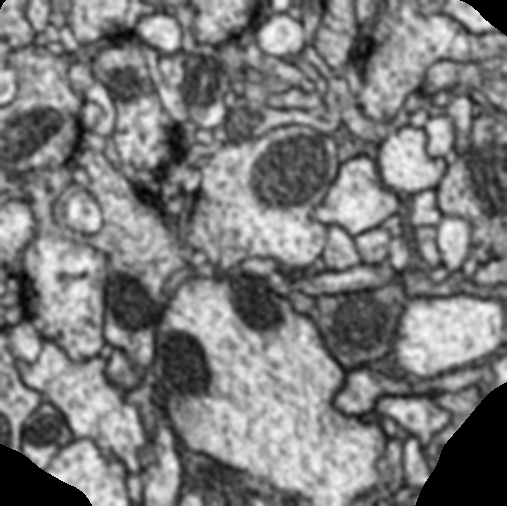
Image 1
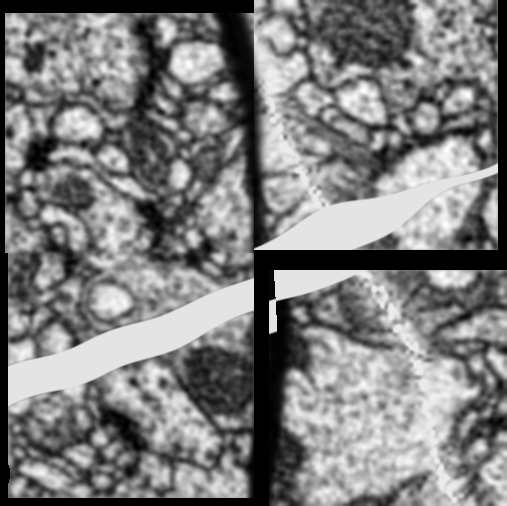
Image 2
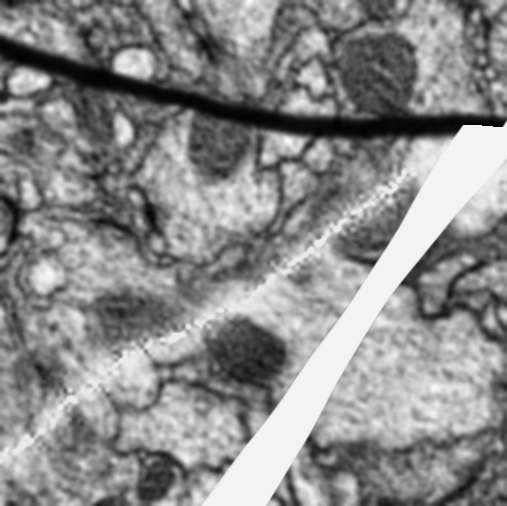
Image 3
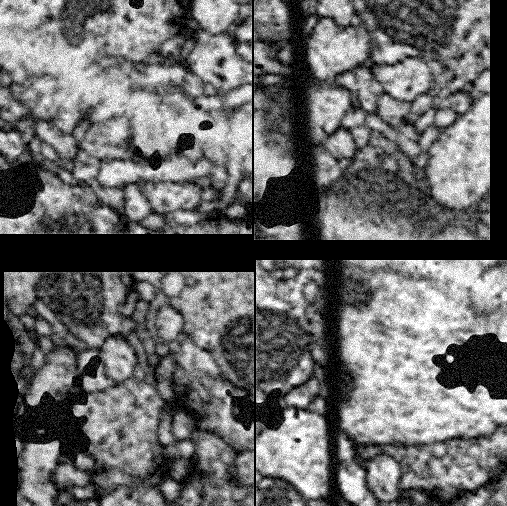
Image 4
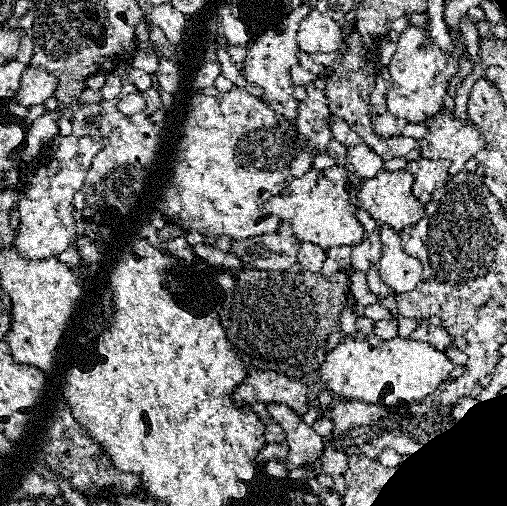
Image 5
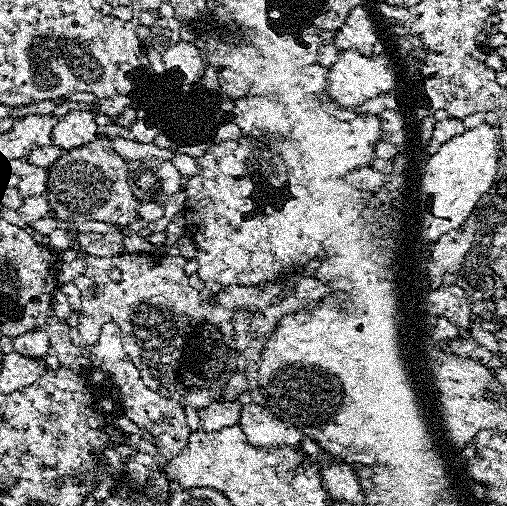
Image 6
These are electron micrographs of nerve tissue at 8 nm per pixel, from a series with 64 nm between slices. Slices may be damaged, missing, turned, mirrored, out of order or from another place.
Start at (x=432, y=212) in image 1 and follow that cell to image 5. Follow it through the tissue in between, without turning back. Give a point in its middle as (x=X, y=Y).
(x=366, y=254)

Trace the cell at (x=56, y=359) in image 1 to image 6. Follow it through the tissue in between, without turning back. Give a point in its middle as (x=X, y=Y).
(x=259, y=481)

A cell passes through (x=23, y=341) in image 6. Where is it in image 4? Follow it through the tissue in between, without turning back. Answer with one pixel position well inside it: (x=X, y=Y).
(x=120, y=358)

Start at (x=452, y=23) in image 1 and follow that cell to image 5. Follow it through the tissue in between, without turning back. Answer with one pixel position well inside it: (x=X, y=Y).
(x=420, y=72)

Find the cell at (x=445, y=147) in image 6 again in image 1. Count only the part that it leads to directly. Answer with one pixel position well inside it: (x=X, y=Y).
(x=435, y=336)

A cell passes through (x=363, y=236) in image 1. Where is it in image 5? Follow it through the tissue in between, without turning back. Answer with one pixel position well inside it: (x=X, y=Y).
(x=310, y=256)

